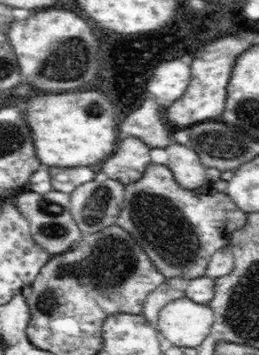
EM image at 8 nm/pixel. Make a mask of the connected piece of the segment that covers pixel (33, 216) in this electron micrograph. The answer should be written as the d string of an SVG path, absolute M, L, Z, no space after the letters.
M24 189L24 191L28 191L28 193L18 195L18 197L16 197L16 205L18 205L20 213L28 220L31 234L36 240L36 243L41 245L46 251L49 251L51 255L58 255L58 253L64 253L64 251L68 251L68 249L72 248L73 245L81 239L84 233L79 230L76 220L69 212L69 194L54 189L46 191L46 193L38 193L27 189Z

